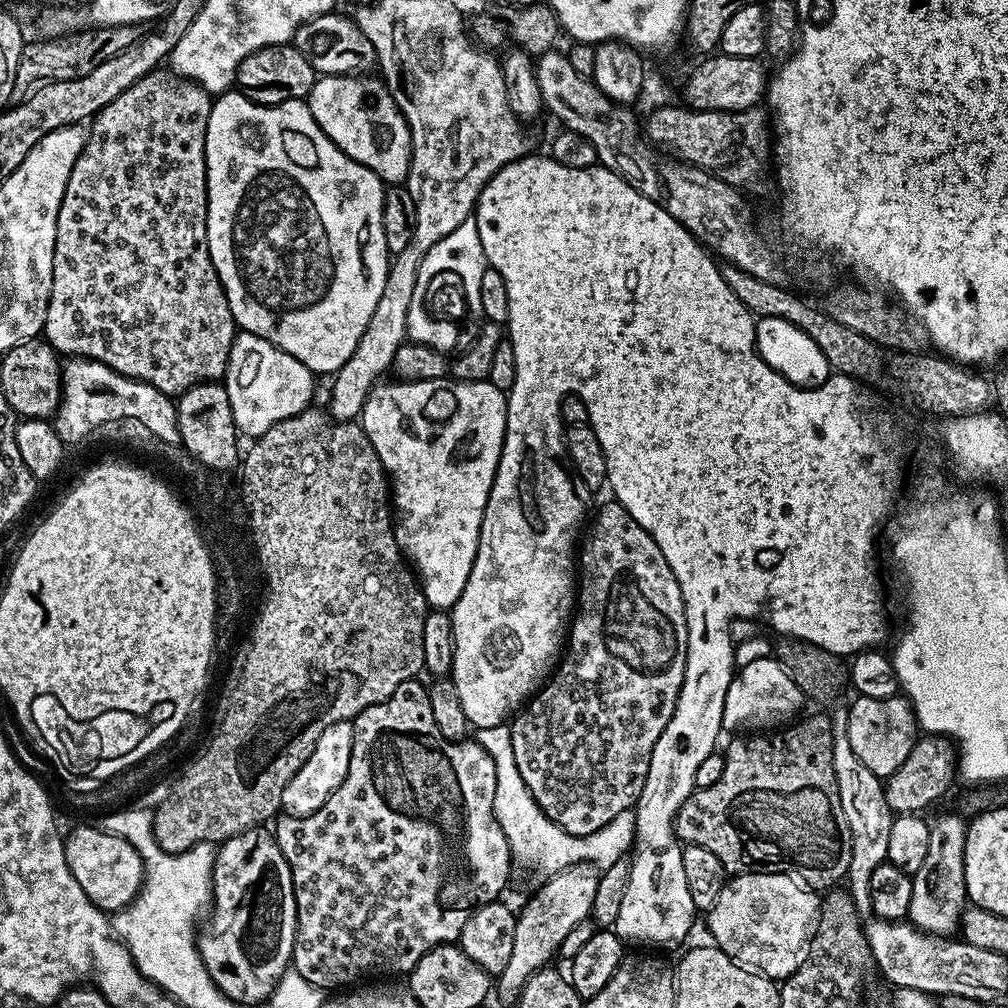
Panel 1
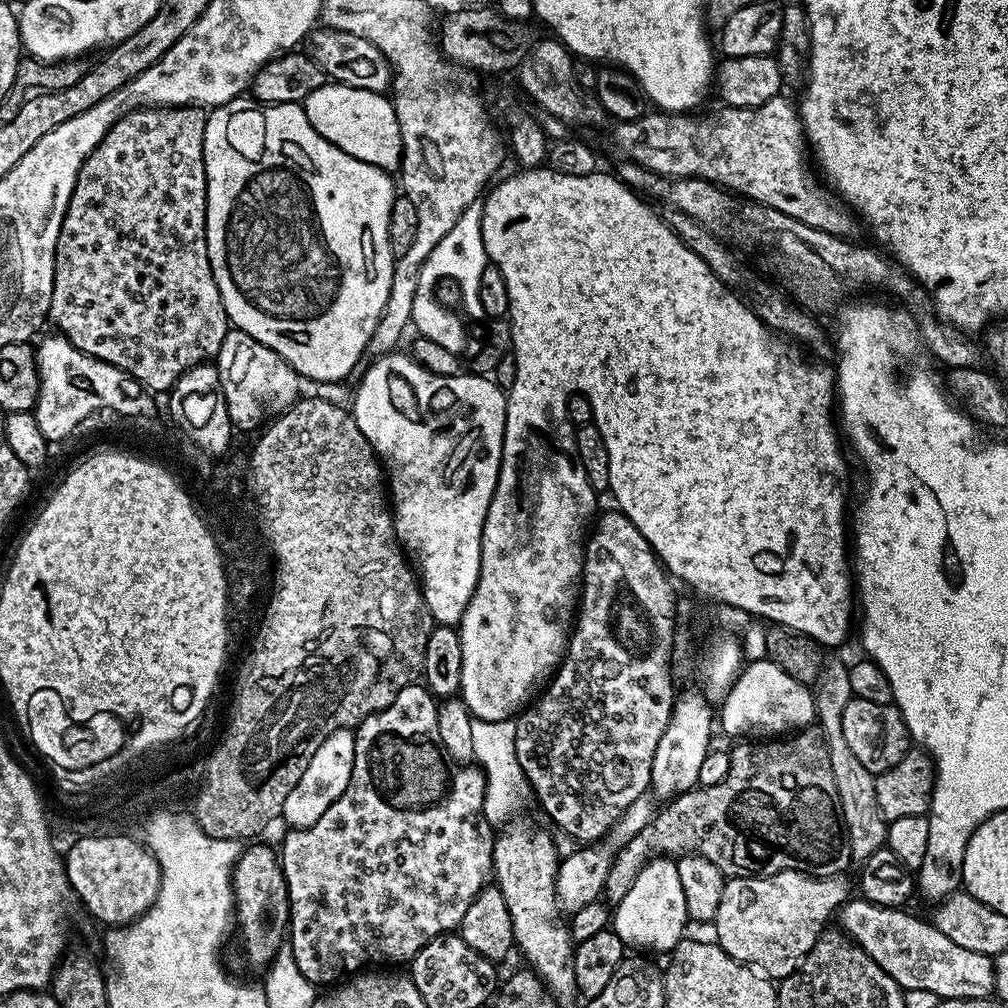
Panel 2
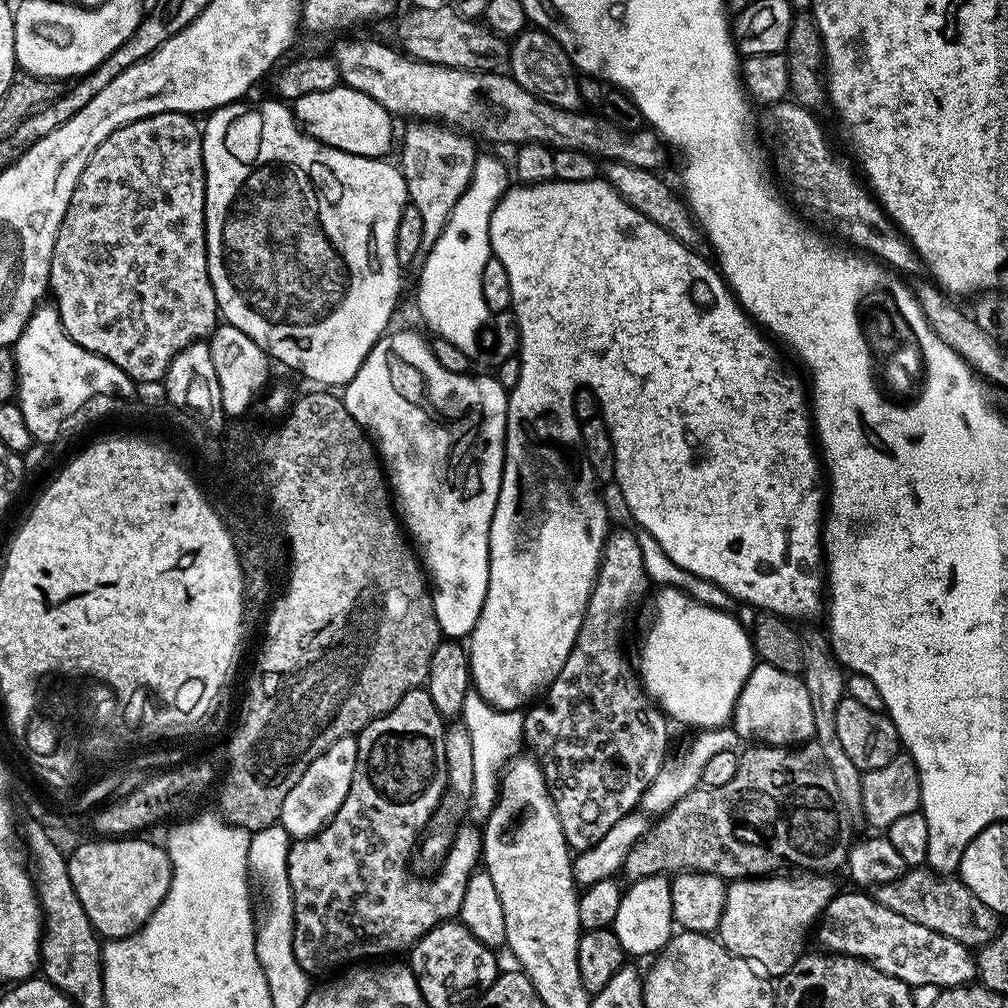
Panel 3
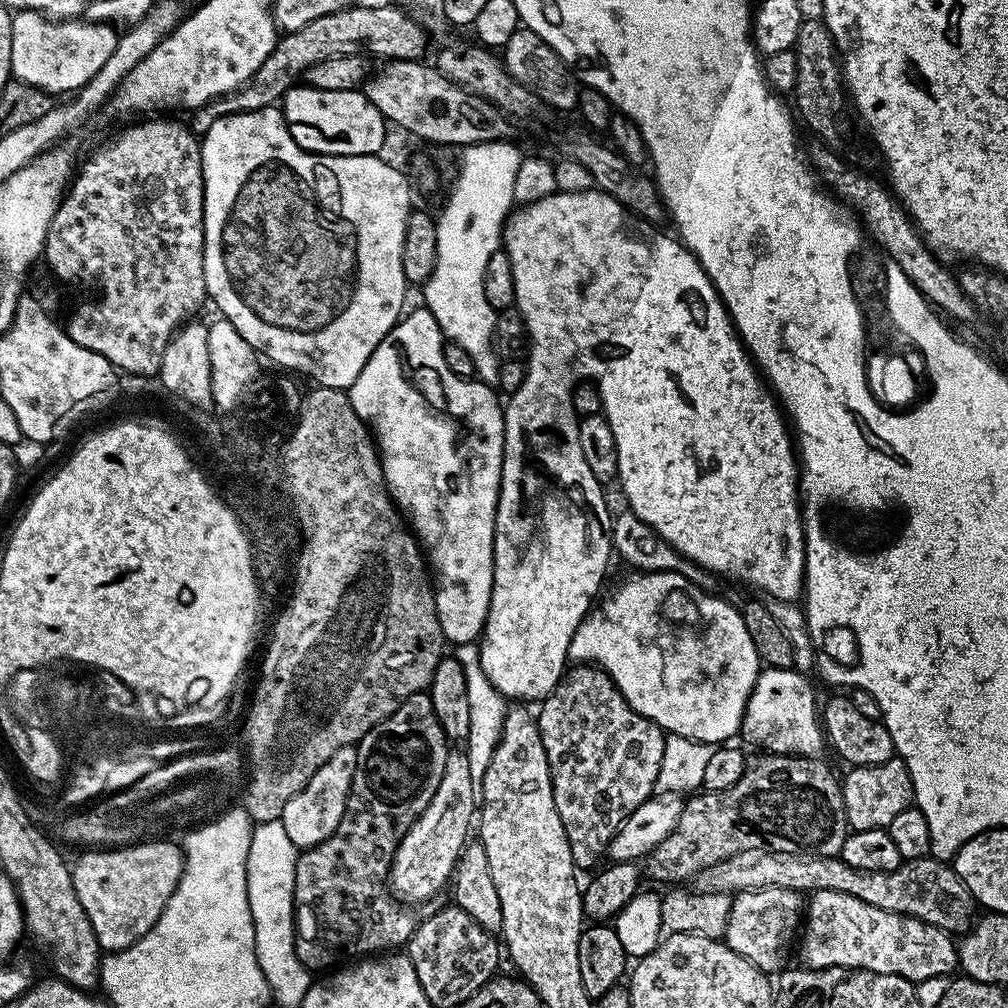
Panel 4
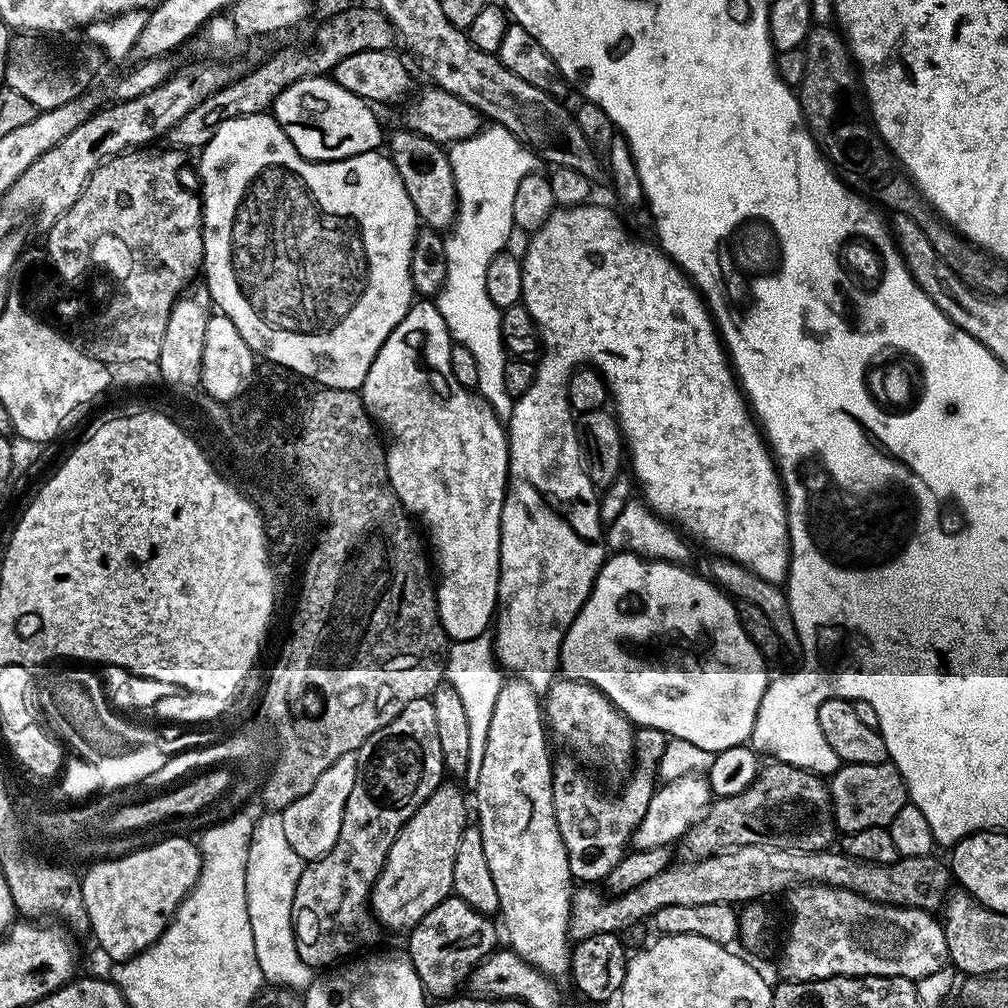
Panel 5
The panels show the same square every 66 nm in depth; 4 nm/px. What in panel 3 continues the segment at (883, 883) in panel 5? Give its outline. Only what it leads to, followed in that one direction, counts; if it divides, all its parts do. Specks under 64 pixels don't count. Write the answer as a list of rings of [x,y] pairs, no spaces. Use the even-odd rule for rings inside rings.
[[[924,866],[909,867],[902,878],[878,886],[874,890],[874,899],[877,904],[886,906],[886,910],[894,910],[894,914],[902,914],[902,918],[910,918],[910,922],[926,926],[926,930],[954,938],[954,942],[965,944],[969,950],[983,948],[996,937],[1002,927],[1001,917],[990,910],[982,898],[975,896],[963,880],[945,878]]]

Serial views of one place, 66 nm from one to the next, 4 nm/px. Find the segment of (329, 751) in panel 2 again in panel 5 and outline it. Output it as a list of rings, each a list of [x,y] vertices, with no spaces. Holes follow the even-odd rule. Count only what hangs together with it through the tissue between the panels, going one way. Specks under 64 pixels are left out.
[[[356,753],[342,754],[342,758],[338,758],[338,762],[334,762],[334,766],[330,766],[330,770],[326,770],[326,774],[322,774],[322,778],[318,778],[318,782],[314,782],[313,788],[307,794],[302,794],[302,798],[298,798],[298,802],[294,802],[290,807],[284,809],[282,827],[286,830],[286,839],[290,841],[290,846],[294,846],[294,854],[298,854],[301,860],[305,862],[321,860],[334,846],[334,842],[338,842],[338,830],[342,830],[342,814],[346,810],[350,790],[354,790],[357,774]]]

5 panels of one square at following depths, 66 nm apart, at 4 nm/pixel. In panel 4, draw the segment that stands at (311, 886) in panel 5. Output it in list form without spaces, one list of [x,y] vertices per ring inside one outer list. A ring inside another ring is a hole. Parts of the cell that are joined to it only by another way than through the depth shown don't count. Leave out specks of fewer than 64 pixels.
[[[427,691],[408,696],[406,702],[402,702],[402,706],[390,714],[390,718],[374,725],[360,740],[356,748],[352,789],[336,832],[320,844],[303,849],[296,858],[296,953],[313,973],[323,973],[349,958],[368,958],[373,954],[399,949],[396,948],[399,944],[400,947],[407,945],[415,934],[421,917],[415,916],[412,910],[400,912],[401,905],[386,887],[388,874],[392,870],[392,859],[401,838],[406,830],[410,830],[422,810],[426,810],[430,798],[434,798],[434,790],[438,790],[449,751],[449,741],[434,714],[434,702],[428,697]]]

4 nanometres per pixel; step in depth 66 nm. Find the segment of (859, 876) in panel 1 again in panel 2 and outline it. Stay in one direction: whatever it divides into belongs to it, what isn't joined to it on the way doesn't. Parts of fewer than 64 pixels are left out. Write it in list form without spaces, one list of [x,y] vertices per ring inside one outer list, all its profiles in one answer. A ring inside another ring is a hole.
[[[825,659],[820,665],[820,676],[814,683],[816,717],[818,727],[824,733],[826,750],[830,754],[830,770],[834,770],[834,786],[838,786],[838,798],[842,806],[844,827],[848,830],[848,845],[852,851],[853,861],[863,862],[870,858],[879,848],[885,847],[888,839],[889,821],[878,810],[876,797],[876,776],[854,754],[842,735],[842,713],[854,698],[850,678],[849,665],[840,660]]]

